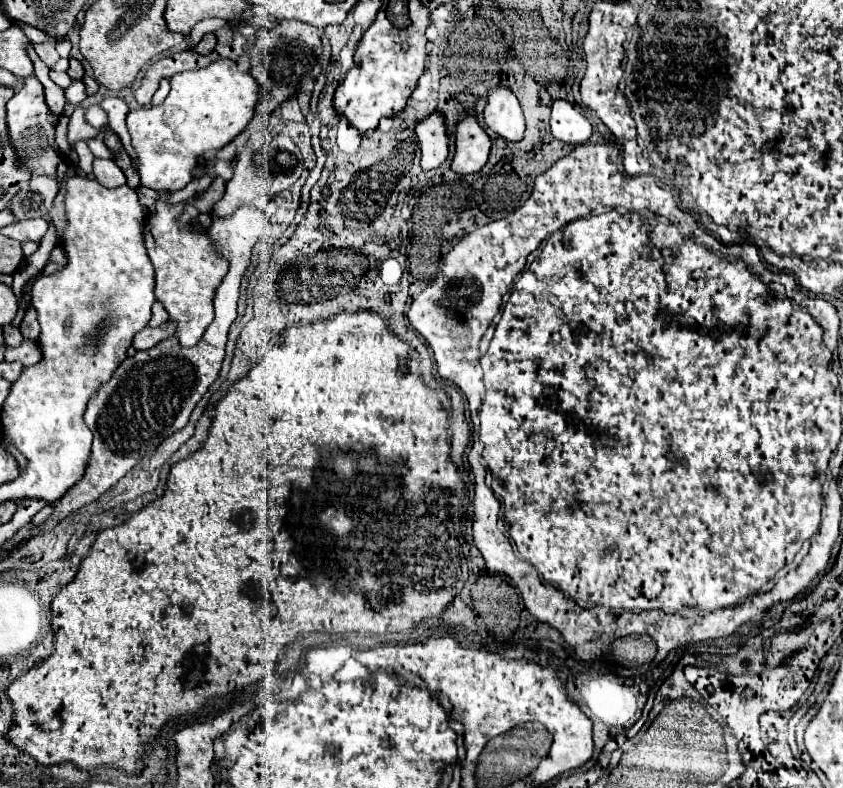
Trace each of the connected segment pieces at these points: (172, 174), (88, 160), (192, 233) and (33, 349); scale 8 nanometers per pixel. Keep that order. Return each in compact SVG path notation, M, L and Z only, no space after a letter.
M221 59L205 69L183 71L171 77L167 99L153 107L143 105L127 113L127 129L139 157L141 185L155 191L179 191L193 179L199 157L229 145L253 119L259 85L249 73L241 73L235 61Z
M79 141L79 143L75 143L75 151L77 151L77 155L79 155L79 167L89 175L89 173L91 173L91 163L93 163L93 153L91 153L91 149L87 147L85 141Z
M161 193L155 201L155 211L145 217L143 239L147 255L155 267L155 297L169 313L169 319L177 325L177 339L185 347L193 347L203 337L203 331L213 321L213 299L219 283L229 271L227 259L219 255L217 243L207 229L193 223L181 227L179 217L185 211L187 201L169 203L169 193Z
M23 339L19 347L7 347L5 349L5 361L19 361L23 365L35 365L41 359L39 345L31 339Z

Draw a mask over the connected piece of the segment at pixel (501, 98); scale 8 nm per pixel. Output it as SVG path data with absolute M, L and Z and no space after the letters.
M499 83L495 87L489 87L483 121L491 131L507 141L519 141L523 137L525 119L521 113L521 105L507 85Z

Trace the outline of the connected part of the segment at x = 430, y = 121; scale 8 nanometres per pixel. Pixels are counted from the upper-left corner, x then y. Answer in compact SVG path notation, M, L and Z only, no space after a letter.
M433 111L423 121L415 125L415 135L421 143L421 167L423 169L437 169L449 155L449 133L445 115Z

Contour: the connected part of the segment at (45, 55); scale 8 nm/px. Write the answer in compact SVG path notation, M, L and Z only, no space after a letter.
M53 41L35 45L35 53L39 55L39 59L41 59L49 69L53 69L53 67L55 67L55 63L59 61L59 53L55 51L55 43L53 43Z

